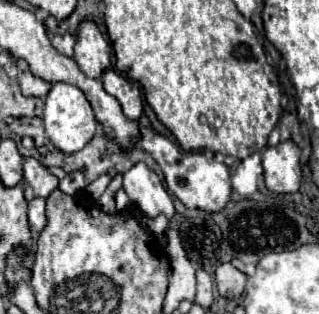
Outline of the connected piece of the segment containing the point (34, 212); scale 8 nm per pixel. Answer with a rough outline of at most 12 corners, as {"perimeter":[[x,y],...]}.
{"perimeter":[[46,200],[28,204],[30,230],[40,234],[46,226]]}

